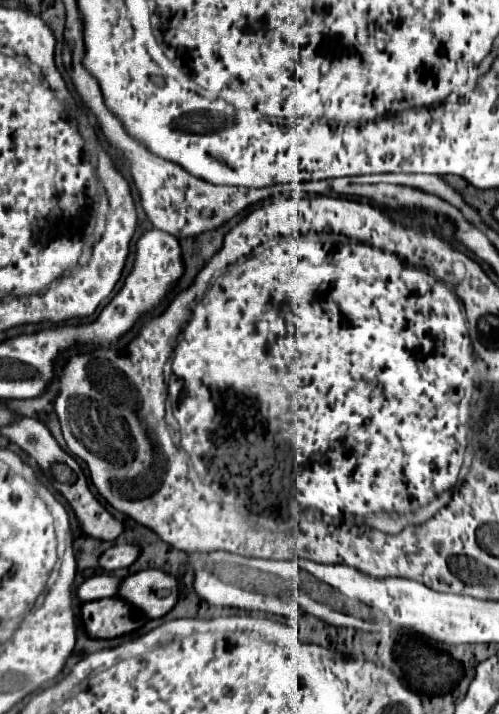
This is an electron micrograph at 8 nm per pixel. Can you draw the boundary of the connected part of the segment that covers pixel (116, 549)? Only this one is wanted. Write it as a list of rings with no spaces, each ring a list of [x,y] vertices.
[[[115,544],[115,546],[111,546],[109,550],[105,550],[101,554],[101,558],[97,560],[97,564],[103,570],[127,568],[127,566],[131,566],[131,562],[135,562],[137,554],[139,554],[139,548],[137,546],[131,546],[131,544]]]

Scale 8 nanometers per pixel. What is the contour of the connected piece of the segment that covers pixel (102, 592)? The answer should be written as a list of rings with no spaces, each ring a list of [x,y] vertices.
[[[97,574],[97,576],[87,578],[83,584],[79,584],[77,590],[75,590],[75,596],[79,600],[83,600],[83,602],[111,598],[115,594],[115,590],[117,590],[117,582],[119,582],[119,578],[115,578],[115,576]]]

